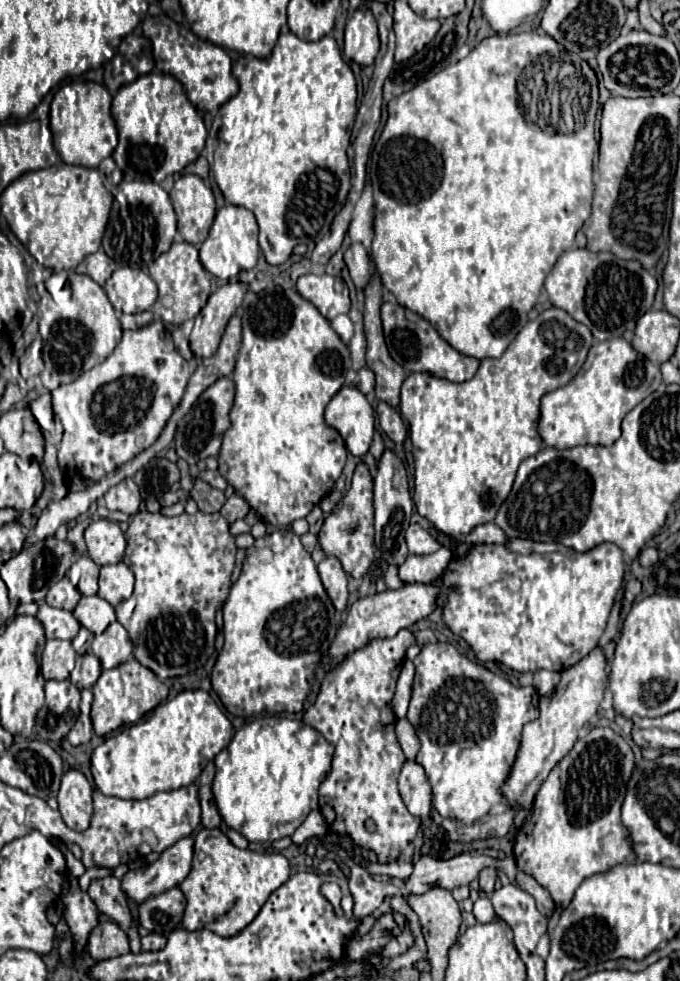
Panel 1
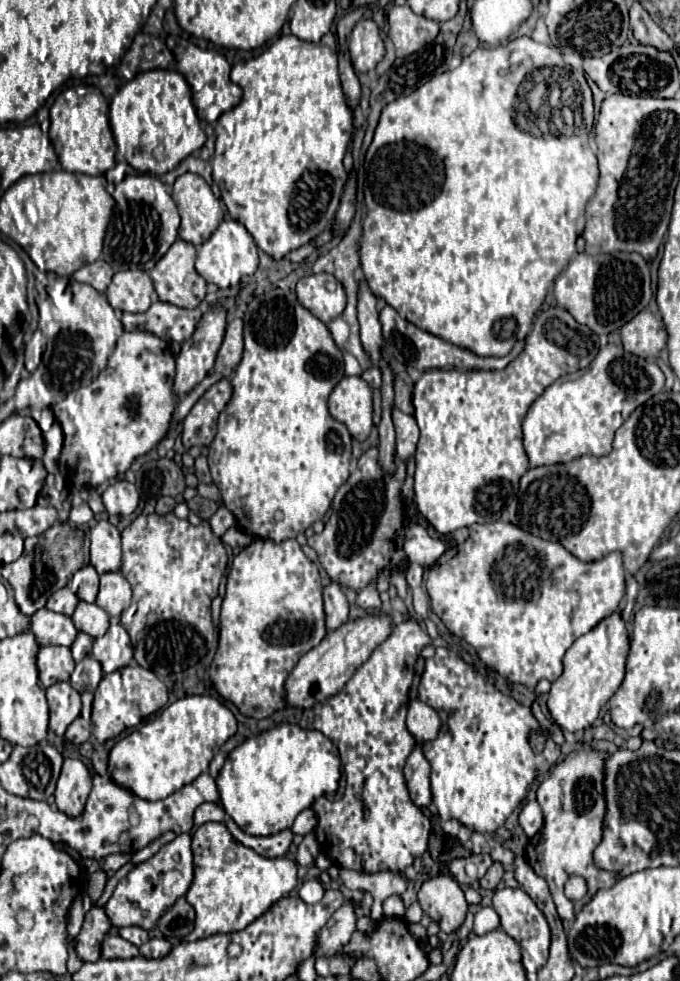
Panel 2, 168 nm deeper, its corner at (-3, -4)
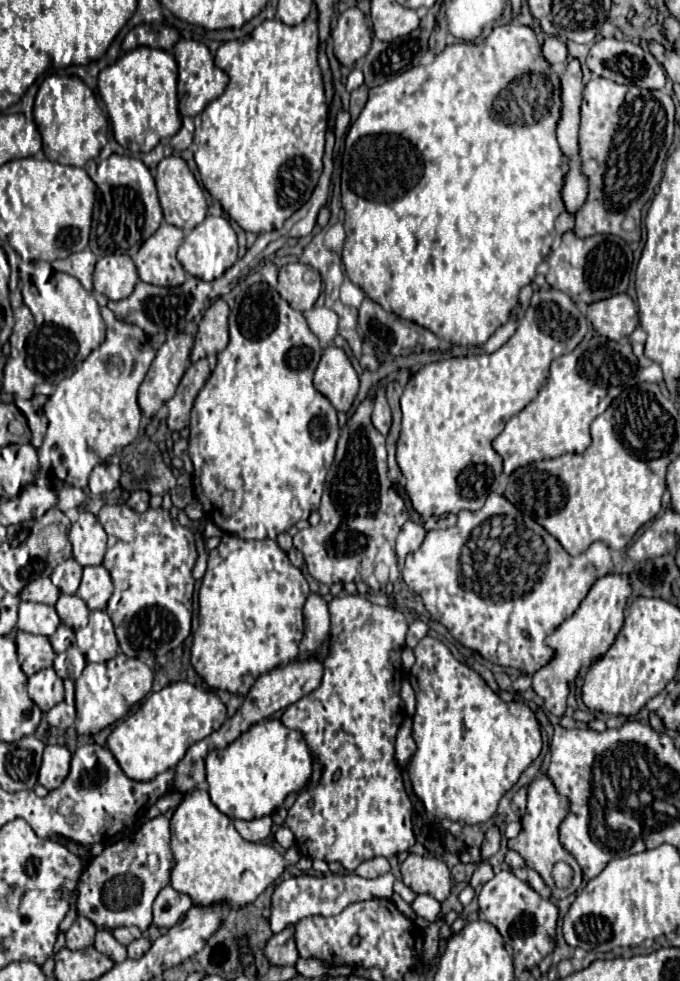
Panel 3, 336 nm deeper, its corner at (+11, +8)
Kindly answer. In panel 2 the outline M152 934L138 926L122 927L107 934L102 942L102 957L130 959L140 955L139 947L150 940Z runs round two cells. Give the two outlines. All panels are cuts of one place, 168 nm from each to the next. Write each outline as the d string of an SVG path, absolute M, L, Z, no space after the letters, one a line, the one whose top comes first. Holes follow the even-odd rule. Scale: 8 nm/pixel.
M138 926L122 927L118 930L119 936L128 940L134 946L140 947L142 944L150 940L152 934L149 931L143 930Z
M112 931L105 936L101 953L106 959L130 959L140 955L139 947L121 938L118 931Z

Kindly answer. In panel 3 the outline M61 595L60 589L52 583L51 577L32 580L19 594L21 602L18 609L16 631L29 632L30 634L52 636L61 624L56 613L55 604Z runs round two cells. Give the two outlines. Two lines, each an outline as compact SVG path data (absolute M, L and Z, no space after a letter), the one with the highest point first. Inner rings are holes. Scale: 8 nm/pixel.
M51 577L32 580L19 594L21 600L53 606L61 595L60 589L52 583Z
M21 600L16 631L50 637L60 624L61 620L56 613L55 605L49 606L48 604Z

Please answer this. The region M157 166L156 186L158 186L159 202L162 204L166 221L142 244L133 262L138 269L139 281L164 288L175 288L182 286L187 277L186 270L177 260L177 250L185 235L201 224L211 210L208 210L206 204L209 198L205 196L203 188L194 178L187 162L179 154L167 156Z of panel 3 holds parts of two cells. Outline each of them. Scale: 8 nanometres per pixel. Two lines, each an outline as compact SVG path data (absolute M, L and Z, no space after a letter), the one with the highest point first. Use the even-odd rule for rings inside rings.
M174 153L167 156L157 166L156 186L158 186L159 202L162 204L162 210L164 210L164 220L167 224L180 228L184 235L187 235L206 219L207 214L210 214L211 210L208 210L208 204L206 204L209 198L205 196L203 188L194 178L187 162L179 154Z
M164 221L133 259L139 281L164 288L182 286L187 272L177 260L177 250L184 238L183 230Z

